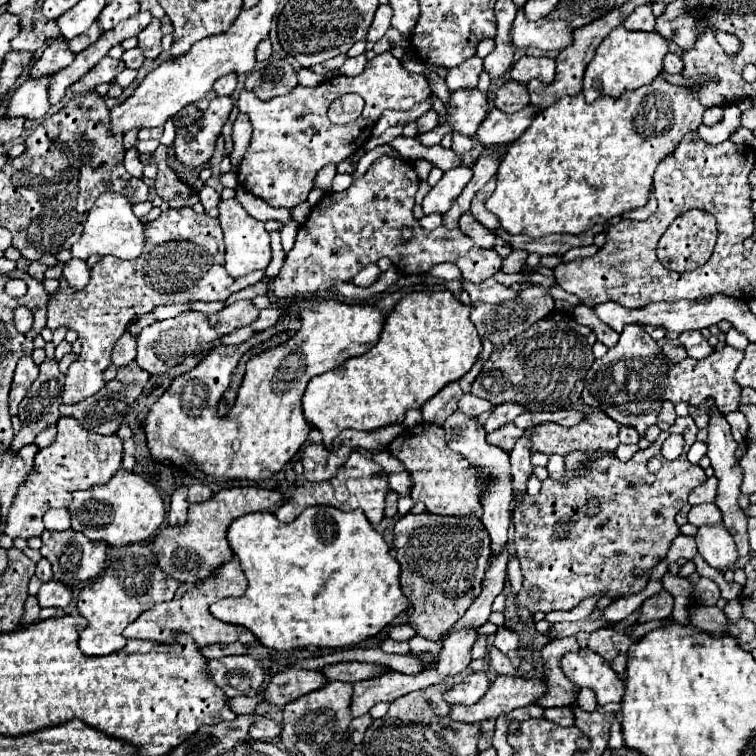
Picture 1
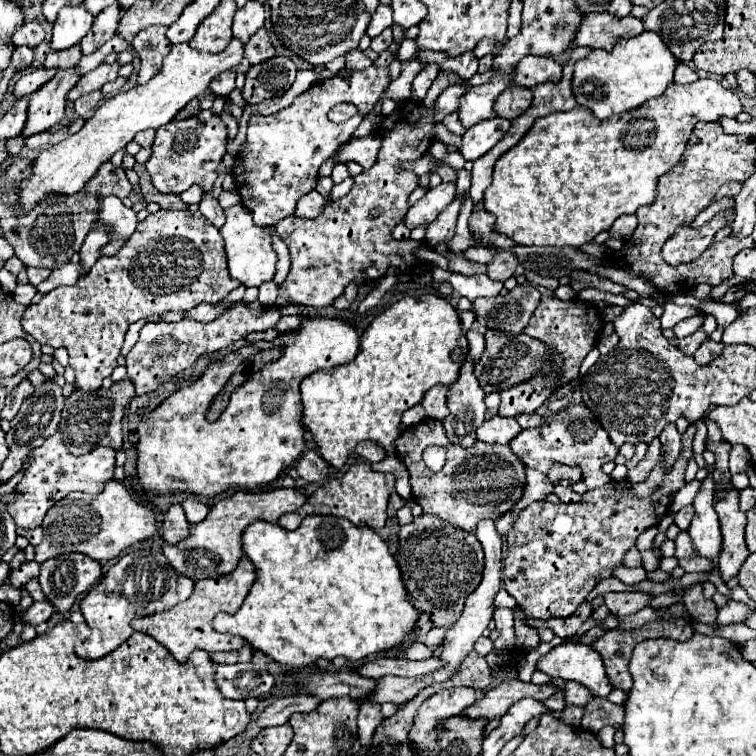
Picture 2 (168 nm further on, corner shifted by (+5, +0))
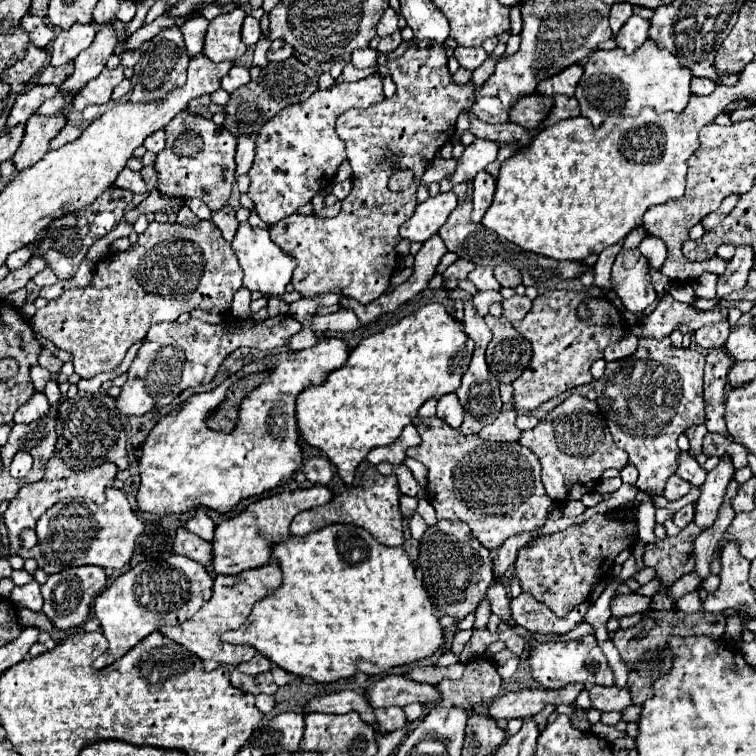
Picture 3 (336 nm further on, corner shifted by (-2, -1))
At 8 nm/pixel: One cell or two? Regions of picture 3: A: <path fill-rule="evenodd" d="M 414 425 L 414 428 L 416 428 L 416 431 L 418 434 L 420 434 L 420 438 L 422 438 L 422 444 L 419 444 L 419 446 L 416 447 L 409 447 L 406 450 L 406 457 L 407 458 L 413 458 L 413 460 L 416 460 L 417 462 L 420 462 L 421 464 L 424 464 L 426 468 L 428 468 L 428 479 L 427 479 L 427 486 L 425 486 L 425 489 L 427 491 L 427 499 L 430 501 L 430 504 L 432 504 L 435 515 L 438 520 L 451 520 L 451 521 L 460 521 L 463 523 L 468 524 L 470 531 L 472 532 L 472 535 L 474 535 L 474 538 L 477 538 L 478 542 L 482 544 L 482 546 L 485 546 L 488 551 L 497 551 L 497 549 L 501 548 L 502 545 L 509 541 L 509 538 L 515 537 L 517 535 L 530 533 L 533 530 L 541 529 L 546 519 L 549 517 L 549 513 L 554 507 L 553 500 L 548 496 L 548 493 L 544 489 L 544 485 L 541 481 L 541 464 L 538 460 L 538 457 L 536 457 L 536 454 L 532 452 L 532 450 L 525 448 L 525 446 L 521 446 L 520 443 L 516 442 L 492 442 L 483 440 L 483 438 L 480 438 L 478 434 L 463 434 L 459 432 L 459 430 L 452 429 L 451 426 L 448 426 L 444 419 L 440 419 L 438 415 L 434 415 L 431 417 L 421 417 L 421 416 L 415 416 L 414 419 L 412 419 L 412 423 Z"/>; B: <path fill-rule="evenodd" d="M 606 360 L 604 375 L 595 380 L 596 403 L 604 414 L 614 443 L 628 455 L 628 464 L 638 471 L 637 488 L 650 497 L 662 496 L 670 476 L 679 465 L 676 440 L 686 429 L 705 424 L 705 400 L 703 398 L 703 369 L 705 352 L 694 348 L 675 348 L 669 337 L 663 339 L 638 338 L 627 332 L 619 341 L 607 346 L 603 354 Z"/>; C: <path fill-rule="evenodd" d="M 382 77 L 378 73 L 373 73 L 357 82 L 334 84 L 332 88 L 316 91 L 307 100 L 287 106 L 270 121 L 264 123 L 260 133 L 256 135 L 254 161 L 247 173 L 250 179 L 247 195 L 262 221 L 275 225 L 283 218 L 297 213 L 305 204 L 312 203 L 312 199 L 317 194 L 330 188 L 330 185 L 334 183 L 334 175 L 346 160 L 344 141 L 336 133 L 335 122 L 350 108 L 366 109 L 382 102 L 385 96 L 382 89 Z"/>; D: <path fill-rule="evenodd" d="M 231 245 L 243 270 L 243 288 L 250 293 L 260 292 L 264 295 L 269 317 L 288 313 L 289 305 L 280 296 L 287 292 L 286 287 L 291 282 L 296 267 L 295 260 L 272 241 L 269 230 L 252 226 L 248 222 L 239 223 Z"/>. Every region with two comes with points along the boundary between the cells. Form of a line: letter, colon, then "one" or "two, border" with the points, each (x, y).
A: one
B: two, border (639, 338), (637, 347), (630, 355), (607, 363)
C: one
D: one

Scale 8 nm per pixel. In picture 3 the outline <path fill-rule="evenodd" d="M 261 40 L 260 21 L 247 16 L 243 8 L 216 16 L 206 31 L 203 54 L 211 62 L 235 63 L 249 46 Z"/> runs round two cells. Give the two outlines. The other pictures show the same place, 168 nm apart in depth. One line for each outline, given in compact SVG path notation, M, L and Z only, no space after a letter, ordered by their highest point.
M236 7L232 12L220 14L209 22L203 54L211 62L235 63L243 56L247 46L241 40L241 29L246 16L243 8Z
M252 15L246 16L241 29L241 40L245 46L254 46L261 40L260 21Z

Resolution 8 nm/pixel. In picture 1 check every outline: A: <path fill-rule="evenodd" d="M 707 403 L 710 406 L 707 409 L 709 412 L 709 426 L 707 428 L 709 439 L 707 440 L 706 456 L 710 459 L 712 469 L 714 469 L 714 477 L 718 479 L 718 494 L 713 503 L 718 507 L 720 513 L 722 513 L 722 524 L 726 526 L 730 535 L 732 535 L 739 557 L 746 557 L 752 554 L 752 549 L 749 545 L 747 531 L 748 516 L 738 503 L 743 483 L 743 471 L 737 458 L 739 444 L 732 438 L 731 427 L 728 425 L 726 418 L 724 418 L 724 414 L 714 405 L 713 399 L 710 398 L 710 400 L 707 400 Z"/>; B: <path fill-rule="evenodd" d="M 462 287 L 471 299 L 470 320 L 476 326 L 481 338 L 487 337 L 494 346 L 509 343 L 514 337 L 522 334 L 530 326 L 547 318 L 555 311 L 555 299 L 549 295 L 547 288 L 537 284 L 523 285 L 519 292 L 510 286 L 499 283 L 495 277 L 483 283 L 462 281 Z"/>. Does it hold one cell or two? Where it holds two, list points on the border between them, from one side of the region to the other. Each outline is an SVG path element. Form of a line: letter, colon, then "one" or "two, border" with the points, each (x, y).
A: one
B: two, border (518, 292), (513, 298), (502, 302), (488, 303), (478, 300), (471, 304)

